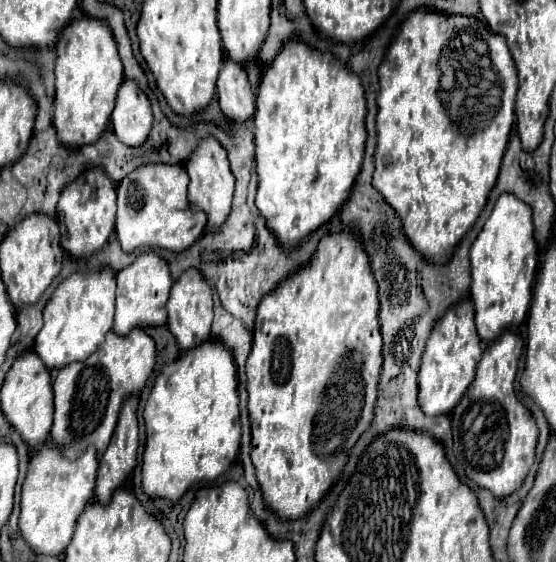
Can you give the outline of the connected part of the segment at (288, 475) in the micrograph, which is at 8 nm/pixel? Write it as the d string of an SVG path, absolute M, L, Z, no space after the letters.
M340 230L334 234L326 234L312 260L300 268L294 276L284 278L272 292L268 292L256 312L256 324L254 324L254 342L252 352L246 364L246 390L248 390L248 412L252 422L252 464L256 468L256 480L260 484L260 490L264 494L266 504L280 516L280 518L302 518L306 512L310 512L322 496L330 490L330 486L340 476L350 448L356 444L356 440L362 436L362 432L372 422L372 410L376 402L376 386L382 370L382 336L380 336L380 322L378 322L378 286L374 282L372 270L370 270L370 258L366 250L362 250L362 242L358 242L356 234L350 234L350 230Z

